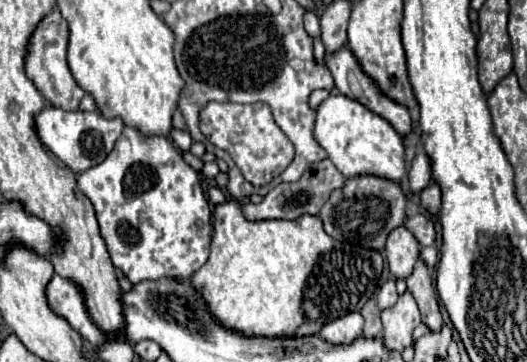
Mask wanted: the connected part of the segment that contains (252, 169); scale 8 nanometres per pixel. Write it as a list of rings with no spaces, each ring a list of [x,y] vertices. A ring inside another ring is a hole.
[[[210,101],[200,111],[200,131],[210,139],[210,143],[214,143],[218,149],[224,149],[234,159],[244,179],[254,187],[268,185],[294,159],[294,145],[276,125],[266,103],[240,105]]]

